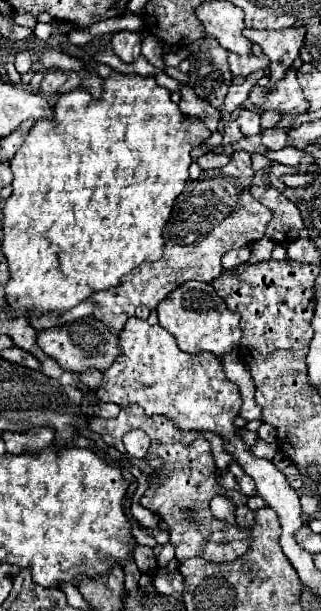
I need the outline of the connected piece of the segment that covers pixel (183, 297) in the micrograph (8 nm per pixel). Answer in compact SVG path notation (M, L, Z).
M189 280L187 284L175 288L167 298L163 298L157 306L159 324L171 332L177 340L177 346L183 352L199 354L199 352L211 352L215 356L227 354L237 350L239 338L241 338L241 326L239 326L239 314L229 312L223 298L215 292L211 284Z

